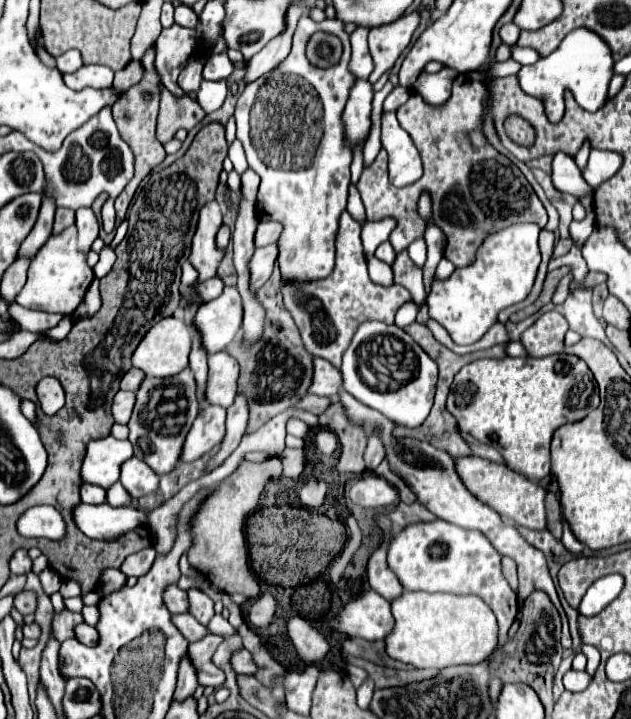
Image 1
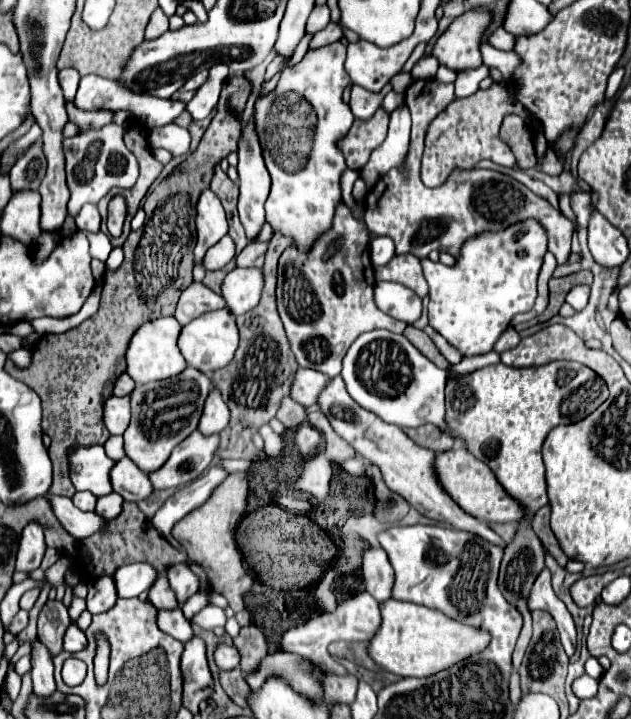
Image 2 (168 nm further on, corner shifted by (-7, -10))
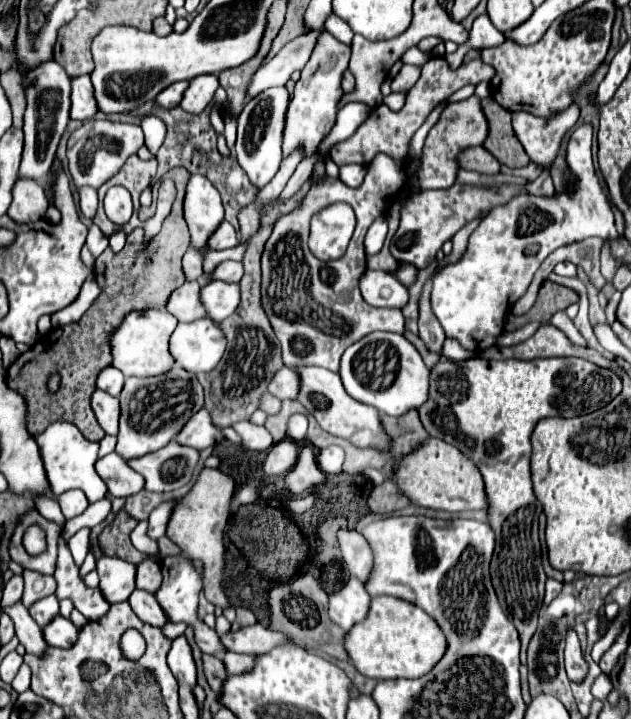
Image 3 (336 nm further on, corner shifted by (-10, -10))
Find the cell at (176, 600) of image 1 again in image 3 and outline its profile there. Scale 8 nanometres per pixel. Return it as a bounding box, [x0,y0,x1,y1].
[136,560,160,592]

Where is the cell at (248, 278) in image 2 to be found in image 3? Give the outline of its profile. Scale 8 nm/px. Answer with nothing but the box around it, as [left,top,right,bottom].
[200,282,238,322]

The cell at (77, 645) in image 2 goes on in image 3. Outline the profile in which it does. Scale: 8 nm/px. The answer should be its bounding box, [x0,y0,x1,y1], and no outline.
[42,616,78,648]

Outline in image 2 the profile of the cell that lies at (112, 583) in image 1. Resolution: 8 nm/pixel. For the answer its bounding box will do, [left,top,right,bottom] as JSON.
[87,576,117,614]

